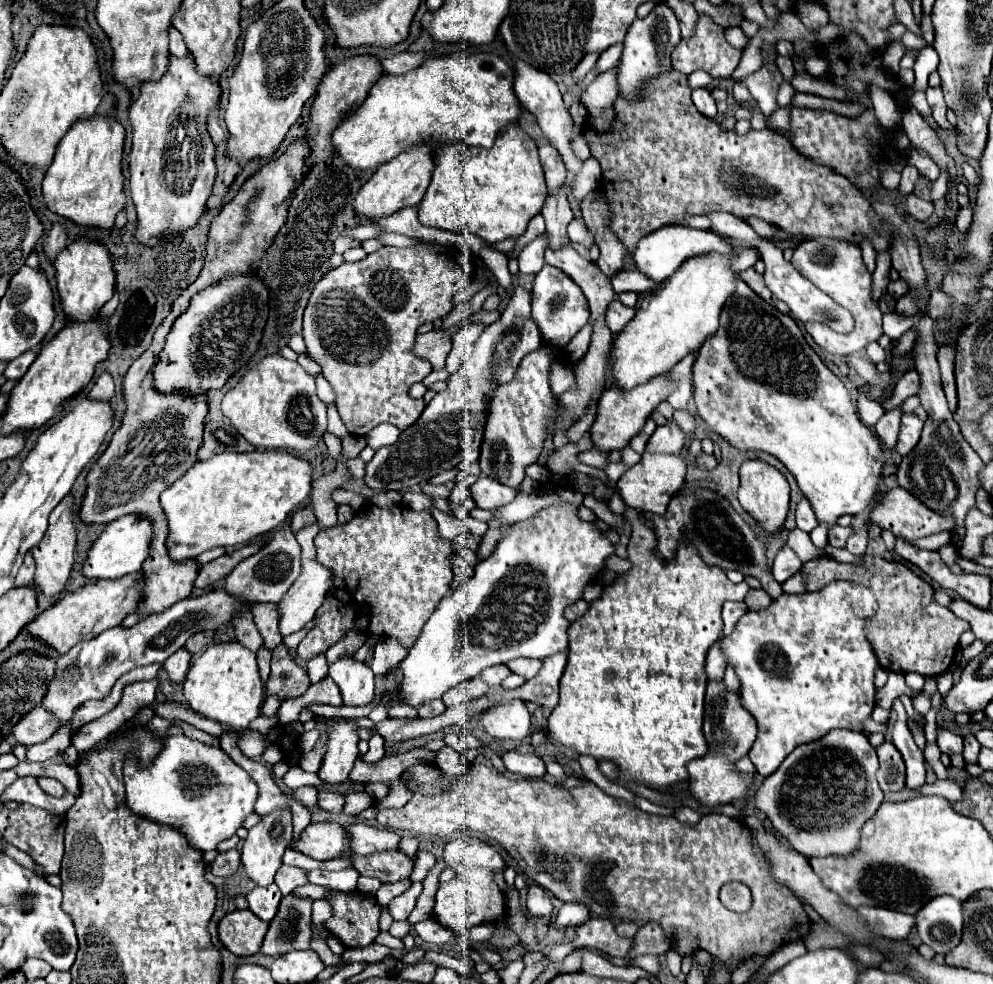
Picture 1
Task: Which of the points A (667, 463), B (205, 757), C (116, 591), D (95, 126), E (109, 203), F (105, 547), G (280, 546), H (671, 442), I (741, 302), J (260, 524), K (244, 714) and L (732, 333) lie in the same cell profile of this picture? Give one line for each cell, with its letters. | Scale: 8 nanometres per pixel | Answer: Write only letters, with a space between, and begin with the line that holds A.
A
B
C
D E
F
G
H
I L
J
K

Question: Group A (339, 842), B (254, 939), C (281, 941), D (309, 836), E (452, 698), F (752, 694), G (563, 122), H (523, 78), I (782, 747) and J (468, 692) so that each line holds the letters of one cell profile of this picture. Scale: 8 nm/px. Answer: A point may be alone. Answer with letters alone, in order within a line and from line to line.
A D
B
C
E J
F I
G H

